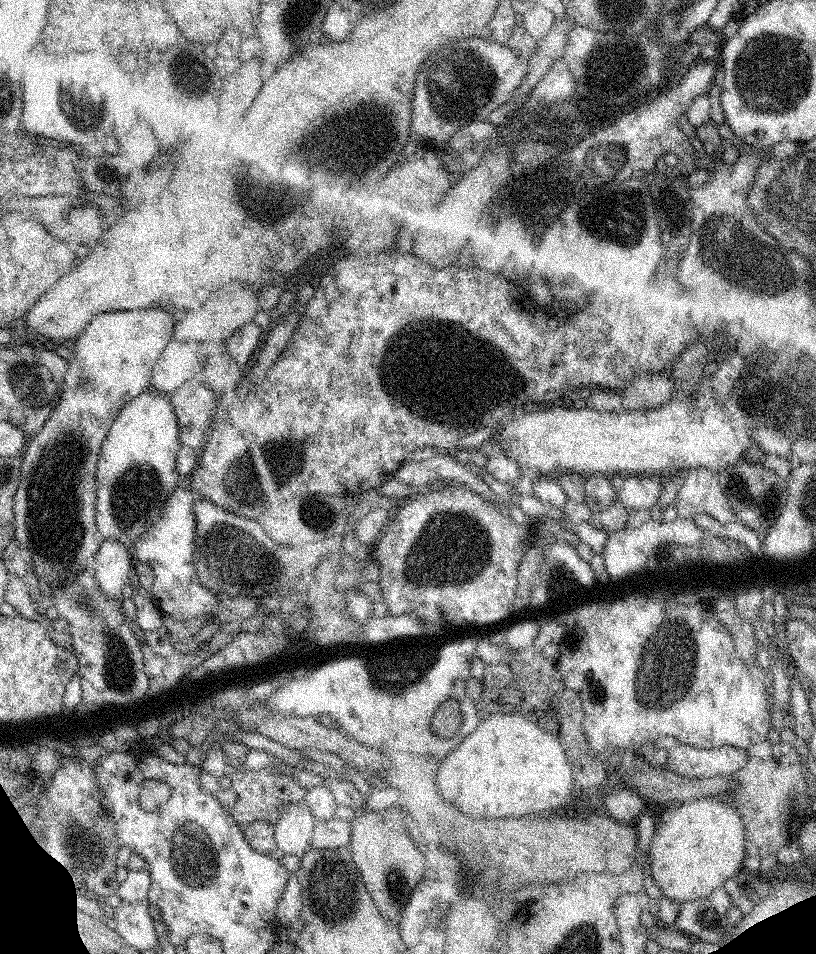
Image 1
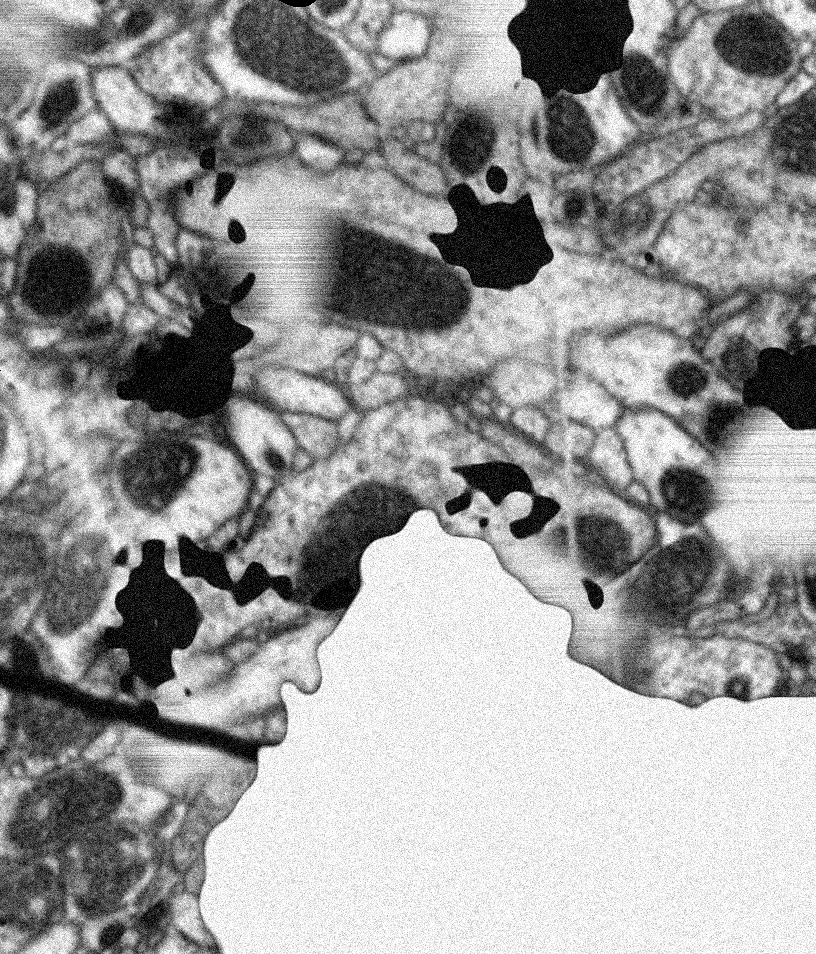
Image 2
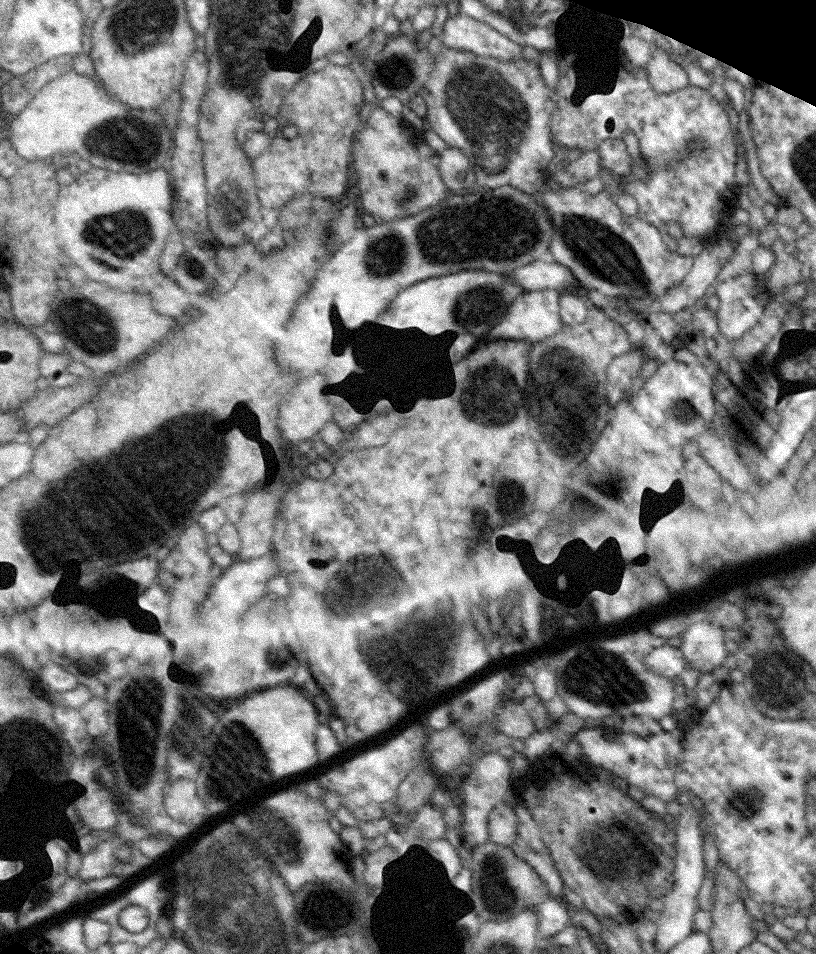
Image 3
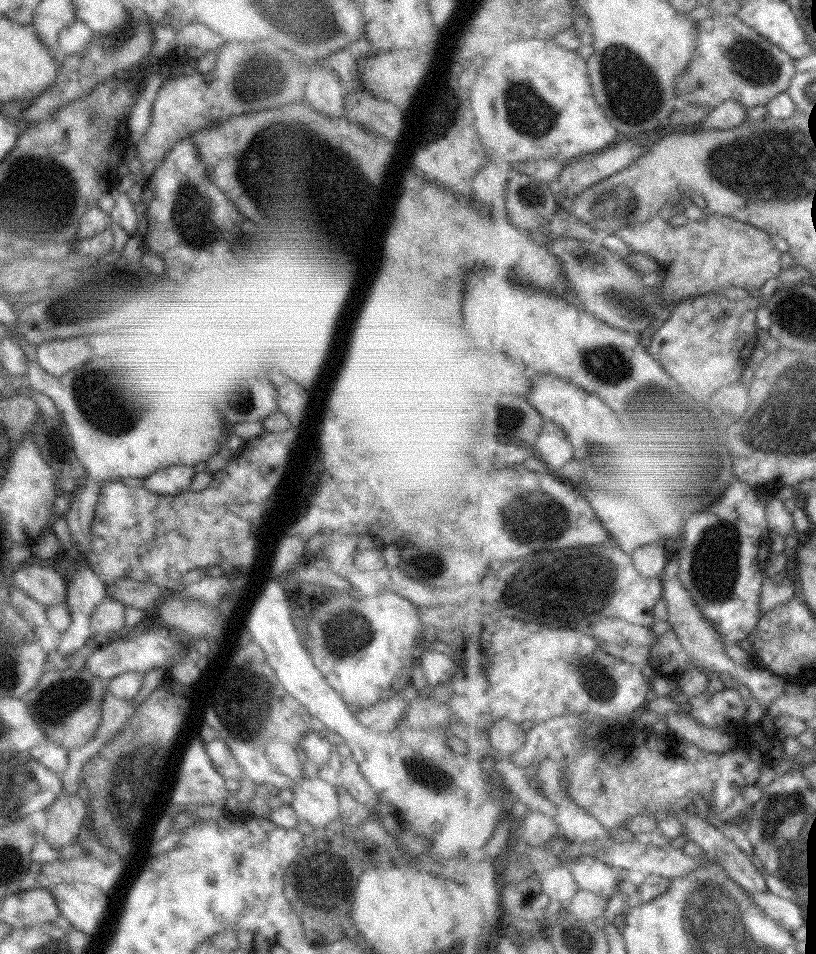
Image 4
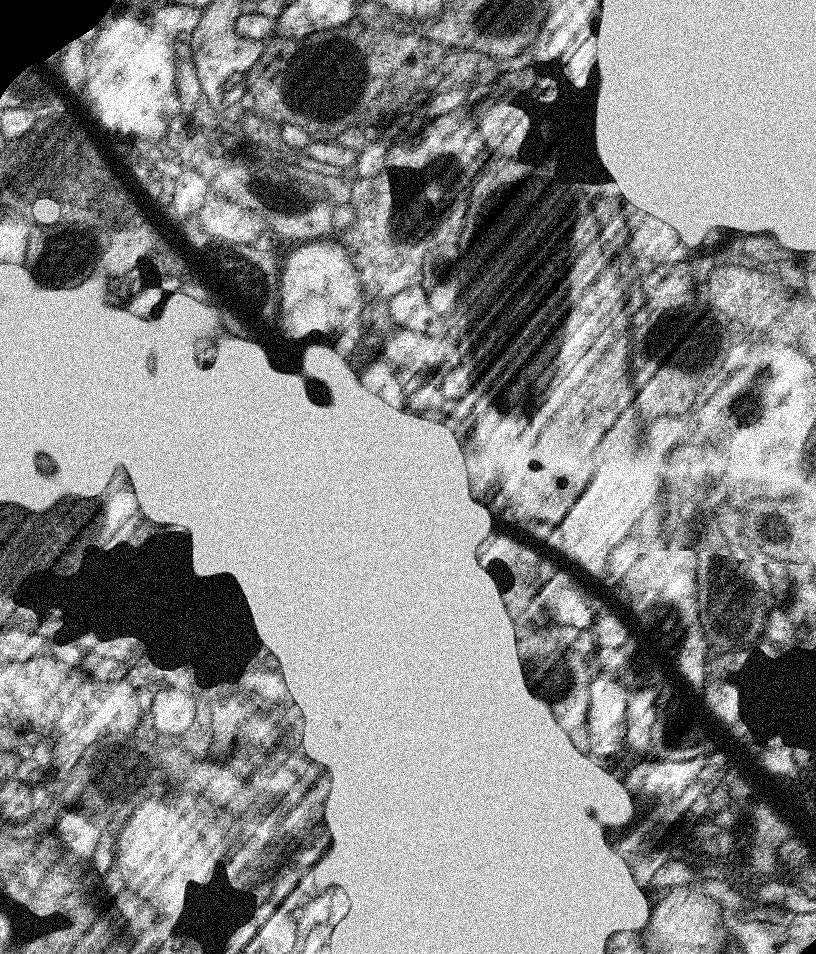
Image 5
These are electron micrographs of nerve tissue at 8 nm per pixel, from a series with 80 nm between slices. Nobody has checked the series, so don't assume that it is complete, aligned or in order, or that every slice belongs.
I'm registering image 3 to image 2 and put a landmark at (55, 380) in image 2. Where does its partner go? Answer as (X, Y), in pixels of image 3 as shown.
(110, 808)

